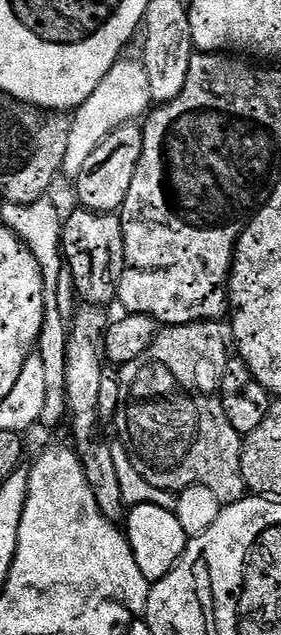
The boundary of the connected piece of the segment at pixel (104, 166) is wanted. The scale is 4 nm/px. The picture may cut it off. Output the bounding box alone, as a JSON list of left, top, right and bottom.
[76,123,142,213]

